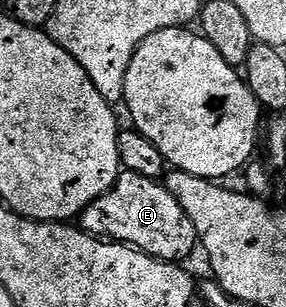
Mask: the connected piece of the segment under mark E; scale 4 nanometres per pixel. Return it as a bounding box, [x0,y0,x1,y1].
[78,170,198,263]

